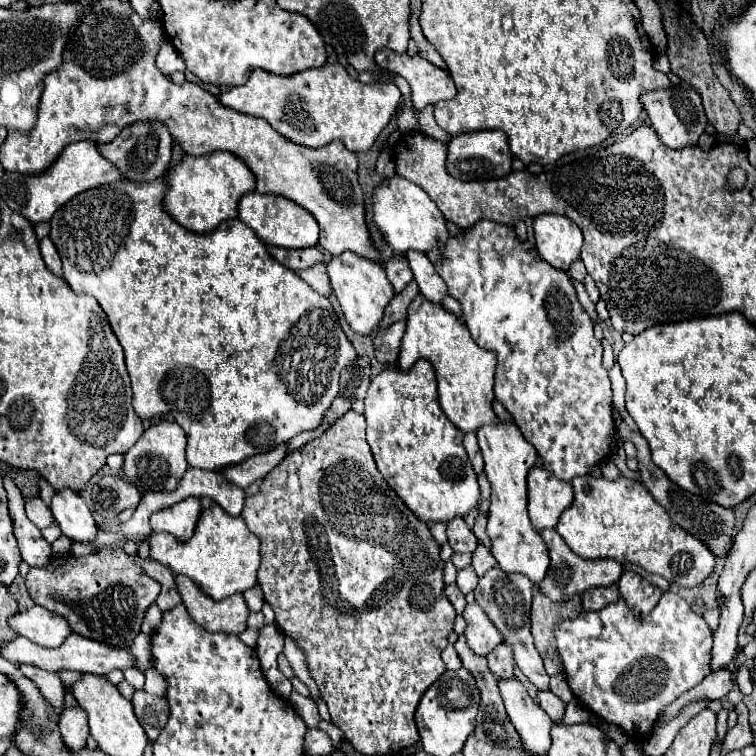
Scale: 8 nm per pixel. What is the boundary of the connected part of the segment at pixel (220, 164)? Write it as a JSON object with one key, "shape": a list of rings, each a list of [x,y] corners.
{"shape":[[[207,153],[201,157],[187,155],[177,167],[173,167],[173,175],[169,177],[169,193],[165,195],[165,209],[171,217],[193,233],[211,233],[225,219],[237,217],[239,199],[255,191],[253,171],[241,161],[233,157],[233,153]]]}

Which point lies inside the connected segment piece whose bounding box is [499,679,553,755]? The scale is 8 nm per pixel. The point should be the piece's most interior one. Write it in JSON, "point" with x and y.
{"point":[533,725]}

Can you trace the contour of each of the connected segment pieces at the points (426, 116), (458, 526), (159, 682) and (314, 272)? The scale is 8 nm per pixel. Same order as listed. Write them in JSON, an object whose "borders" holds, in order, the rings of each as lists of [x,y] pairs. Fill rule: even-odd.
{"borders":[[[[427,107],[425,111],[419,113],[419,131],[425,133],[427,137],[433,137],[433,139],[439,139],[443,143],[447,143],[451,139],[451,135],[447,131],[443,131],[435,119],[433,119],[433,107]]],[[[455,517],[453,521],[447,523],[447,535],[449,535],[449,545],[455,553],[473,553],[477,547],[475,535],[469,531],[469,527],[461,517]]],[[[149,667],[147,671],[145,671],[145,677],[147,677],[147,681],[145,681],[145,691],[147,693],[155,693],[155,695],[163,695],[165,693],[165,689],[167,689],[167,681],[165,681],[165,677],[161,677],[161,673],[157,673],[157,669],[153,669],[153,667]]],[[[315,265],[315,267],[311,267],[311,269],[301,271],[299,275],[301,275],[319,295],[325,295],[325,297],[331,295],[331,283],[329,283],[325,265]]]]}

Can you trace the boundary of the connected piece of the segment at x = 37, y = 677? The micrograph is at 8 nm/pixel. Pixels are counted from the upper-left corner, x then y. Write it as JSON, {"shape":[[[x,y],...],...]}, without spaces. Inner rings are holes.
{"shape":[[[21,664],[19,669],[39,687],[39,691],[43,693],[43,697],[45,697],[53,707],[63,709],[63,693],[65,693],[65,687],[63,687],[61,679],[57,677],[57,673],[49,673],[49,671],[37,669],[37,667],[29,664]]]}

